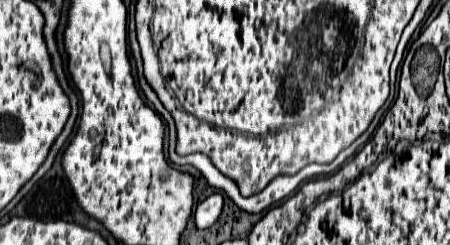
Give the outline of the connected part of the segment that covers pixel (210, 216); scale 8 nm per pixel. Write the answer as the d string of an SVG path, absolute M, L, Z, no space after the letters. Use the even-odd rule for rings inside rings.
M213 193L211 197L207 197L205 201L201 201L195 209L195 223L197 229L207 229L211 227L219 215L223 211L223 195L221 193Z

